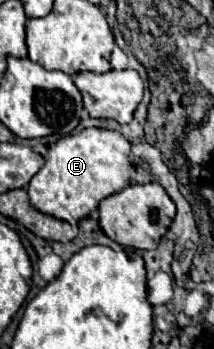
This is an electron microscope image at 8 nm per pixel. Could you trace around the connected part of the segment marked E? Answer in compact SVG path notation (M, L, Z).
M87 128L79 134L63 136L49 148L43 168L29 182L31 206L43 214L77 226L77 222L87 218L103 198L129 186L129 152L131 144L115 130Z

